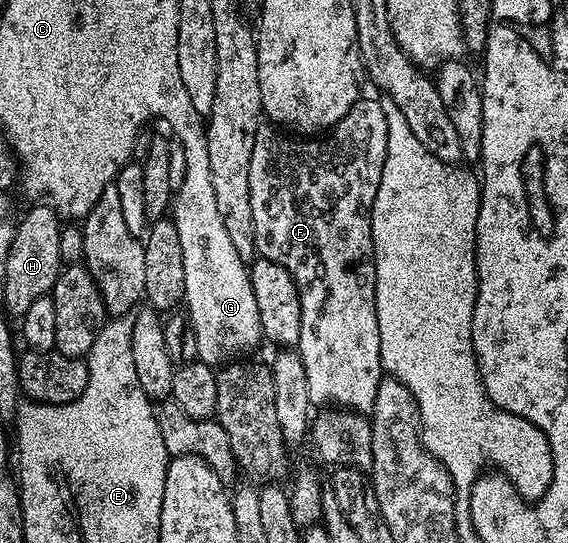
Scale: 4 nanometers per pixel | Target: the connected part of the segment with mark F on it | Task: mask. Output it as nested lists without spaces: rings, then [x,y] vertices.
[[[360,99],[353,103],[351,110],[340,119],[338,125],[330,130],[329,135],[320,136],[323,137],[320,141],[302,141],[299,137],[302,136],[288,135],[276,128],[274,124],[263,123],[260,124],[257,135],[253,139],[253,159],[249,159],[249,207],[253,207],[255,251],[258,256],[285,267],[285,271],[293,275],[293,283],[297,287],[301,303],[301,331],[297,350],[304,361],[312,406],[346,407],[348,410],[367,415],[375,406],[377,387],[385,376],[381,363],[381,335],[377,327],[377,311],[375,310],[375,252],[371,238],[371,208],[373,199],[377,195],[377,187],[381,183],[381,167],[385,167],[385,151],[389,140],[389,113],[384,109],[382,100]]]

